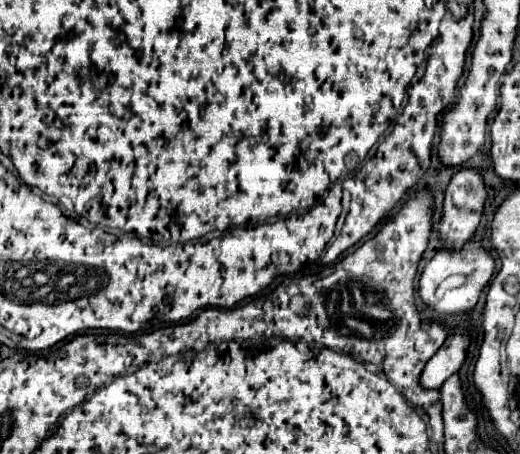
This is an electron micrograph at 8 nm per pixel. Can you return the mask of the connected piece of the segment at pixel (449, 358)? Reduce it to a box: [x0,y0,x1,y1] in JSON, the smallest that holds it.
[420,332,468,390]

